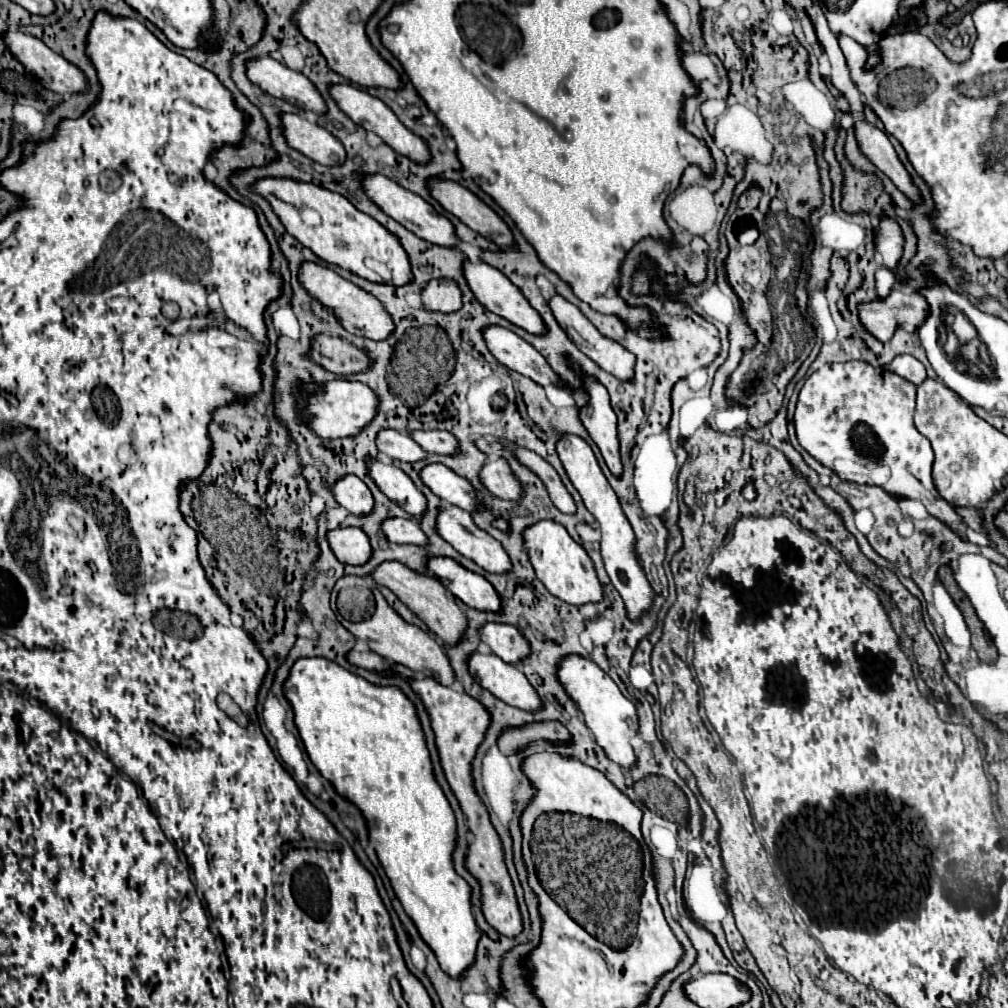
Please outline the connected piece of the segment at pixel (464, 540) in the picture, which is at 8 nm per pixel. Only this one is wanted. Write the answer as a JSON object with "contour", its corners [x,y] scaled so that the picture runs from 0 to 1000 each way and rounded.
{"contour":[[[453,502],[447,504],[439,504],[438,510],[434,512],[434,526],[436,530],[451,544],[455,546],[455,550],[459,550],[461,554],[467,554],[471,560],[475,560],[479,565],[487,567],[487,569],[499,569],[507,565],[507,554],[501,548],[501,544],[497,542],[495,536],[491,536],[487,530],[483,530],[481,526],[477,526],[471,518],[469,512],[463,510],[461,506],[455,506]]]}

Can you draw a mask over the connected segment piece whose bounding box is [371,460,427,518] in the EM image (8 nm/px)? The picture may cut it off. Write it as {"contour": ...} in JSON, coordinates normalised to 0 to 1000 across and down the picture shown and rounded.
{"contour":[[[378,456],[368,458],[368,474],[374,478],[378,488],[394,498],[402,508],[418,514],[424,508],[422,490],[410,480],[410,476],[394,462],[380,460]]]}

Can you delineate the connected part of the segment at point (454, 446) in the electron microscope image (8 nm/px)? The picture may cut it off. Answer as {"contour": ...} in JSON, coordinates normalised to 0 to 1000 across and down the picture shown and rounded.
{"contour":[[[412,427],[412,431],[408,431],[408,435],[424,448],[428,450],[441,450],[441,452],[453,452],[457,448],[455,444],[455,437],[443,429],[443,427]]]}

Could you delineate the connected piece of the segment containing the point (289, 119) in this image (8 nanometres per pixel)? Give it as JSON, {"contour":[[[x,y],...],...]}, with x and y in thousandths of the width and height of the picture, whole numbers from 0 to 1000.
{"contour":[[[295,113],[279,115],[281,133],[289,147],[301,151],[309,159],[320,165],[338,165],[344,157],[344,151],[336,137],[316,123],[311,123]]]}

